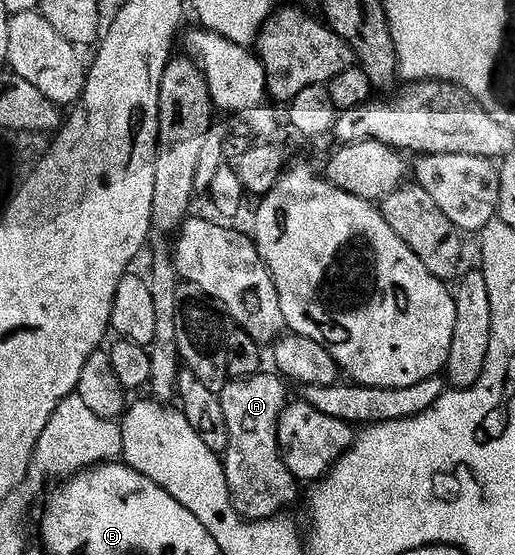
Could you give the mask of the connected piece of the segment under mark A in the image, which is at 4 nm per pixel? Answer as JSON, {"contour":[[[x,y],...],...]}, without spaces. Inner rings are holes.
{"contour":[[[260,371],[241,380],[230,379],[219,394],[229,436],[229,446],[223,454],[225,478],[233,505],[246,521],[268,521],[284,514],[285,508],[297,501],[299,482],[281,458],[277,442],[277,424],[287,404],[284,384],[276,372]]]}

